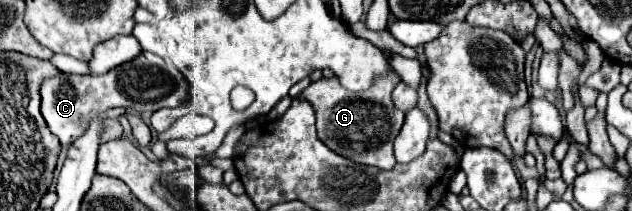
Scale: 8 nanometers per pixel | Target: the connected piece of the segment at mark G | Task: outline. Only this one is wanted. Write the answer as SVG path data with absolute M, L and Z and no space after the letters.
M389 69L389 73L383 77L377 77L371 89L353 93L347 91L337 77L329 77L311 83L301 97L313 105L317 113L317 135L331 151L337 151L341 157L361 165L393 169L397 163L393 155L393 141L399 135L405 119L405 113L397 109L391 99L391 93L399 81L401 77L397 71Z

